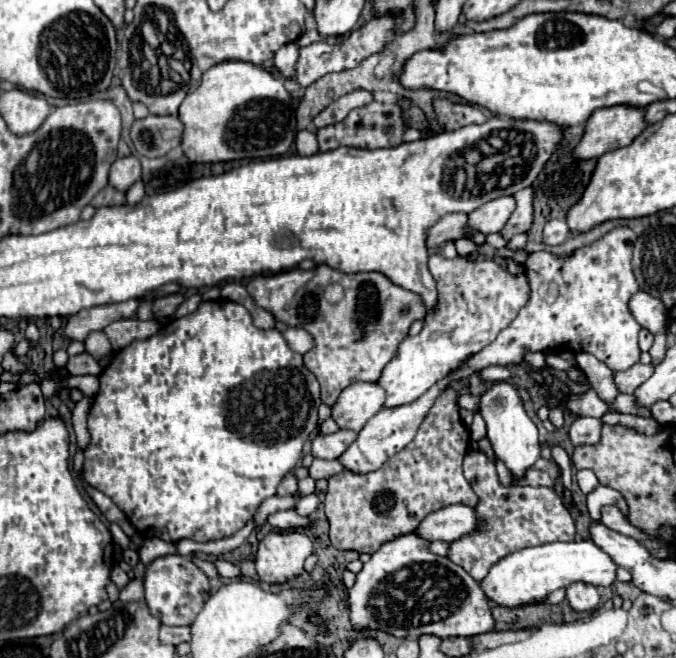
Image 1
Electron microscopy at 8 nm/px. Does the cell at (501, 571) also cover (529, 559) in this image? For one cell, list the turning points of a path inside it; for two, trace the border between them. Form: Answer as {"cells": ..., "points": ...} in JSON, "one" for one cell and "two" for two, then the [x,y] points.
{"cells":"one","points":[[515,561]]}

